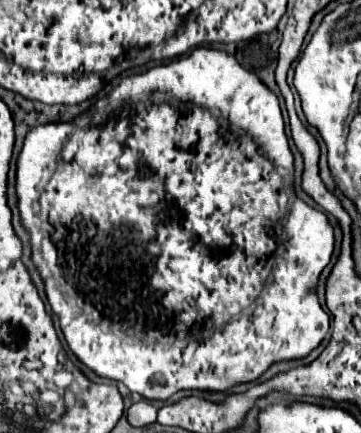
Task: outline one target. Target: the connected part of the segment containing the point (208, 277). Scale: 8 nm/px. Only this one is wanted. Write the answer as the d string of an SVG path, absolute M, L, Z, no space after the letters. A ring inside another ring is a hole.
M204 46L197 47L192 54L182 56L182 58L178 58L178 60L172 60L172 62L168 62L168 64L154 66L154 68L150 68L150 70L146 70L141 74L126 75L116 88L118 88L118 90L114 90L110 95L98 99L88 112L82 112L80 116L74 118L74 120L76 120L76 130L74 130L74 124L70 124L70 122L50 122L50 124L34 126L34 128L26 134L24 146L22 146L22 150L20 150L20 154L18 154L18 160L16 160L16 196L18 196L18 210L20 211L21 223L30 234L32 246L31 259L39 270L42 280L44 280L46 298L48 298L48 302L50 302L50 306L52 306L52 312L58 316L62 334L64 334L64 338L66 338L70 350L74 352L74 356L76 356L84 366L88 366L94 374L98 374L98 376L102 376L102 378L110 378L110 380L122 382L130 392L138 392L138 394L140 394L142 398L146 398L146 400L162 400L162 402L168 400L172 394L176 394L176 392L180 392L180 390L228 392L230 388L234 388L234 386L238 386L238 384L246 384L246 382L258 380L274 362L288 362L288 360L302 360L302 358L306 358L312 350L316 350L316 348L320 346L320 342L326 338L328 328L330 328L330 318L328 318L328 314L322 310L322 306L320 306L320 302L318 302L318 296L316 296L314 288L310 286L310 274L316 276L316 280L318 280L318 276L322 274L322 270L328 266L328 262L330 262L330 258L332 258L332 252L334 252L334 228L330 226L328 216L326 216L324 212L320 212L320 210L308 206L308 204L306 204L304 200L300 200L300 198L294 200L294 198L288 196L288 192L284 190L284 178L278 174L276 168L278 168L278 166L282 166L282 168L294 168L294 156L292 156L292 152L290 152L290 148L288 148L288 138L286 138L286 134L284 134L284 120L282 120L280 102L278 102L276 94L274 94L264 82L260 82L260 78L258 78L254 72L248 72L246 68L242 68L240 62L238 62L232 54ZM144 94L156 94L156 96L160 96L160 98L152 98L152 96L146 98L146 100L152 100L152 110L150 110L150 112L148 112L148 106L144 106L144 100L132 100L132 98L144 98ZM38 196L40 196L40 220L42 220L42 224L36 222L36 198L38 198ZM40 226L46 230L48 238L52 238L52 244L54 244L56 254L58 254L58 258L56 258L58 272L52 272L52 274L46 261L42 258L41 244L44 235Z

